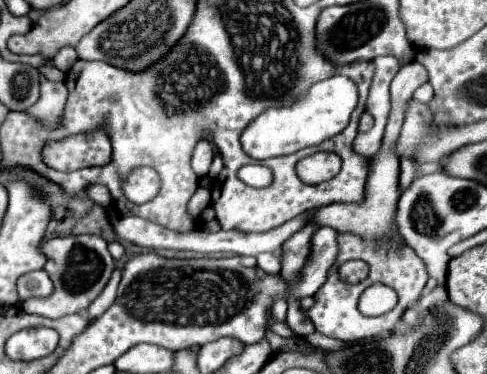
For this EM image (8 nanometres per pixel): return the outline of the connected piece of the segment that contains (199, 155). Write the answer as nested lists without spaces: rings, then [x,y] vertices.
[[[206,139],[206,141],[212,145],[212,149],[210,149],[208,143],[196,143],[196,147],[192,151],[192,169],[194,169],[194,173],[198,177],[206,177],[208,175],[208,167],[212,163],[212,151],[214,151],[214,155],[220,155],[216,143],[210,141],[210,139]]]

